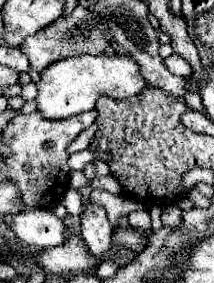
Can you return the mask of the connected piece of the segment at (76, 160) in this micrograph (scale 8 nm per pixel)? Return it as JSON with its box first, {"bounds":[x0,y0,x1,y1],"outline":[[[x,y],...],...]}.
{"bounds":[68,149,96,171],"outline":[[[84,149],[84,151],[74,153],[74,155],[68,159],[68,165],[70,165],[70,169],[72,169],[72,171],[82,171],[82,169],[84,169],[84,165],[86,165],[86,163],[90,163],[92,159],[96,159],[96,155],[94,155],[94,153],[90,153],[88,149]]]}

